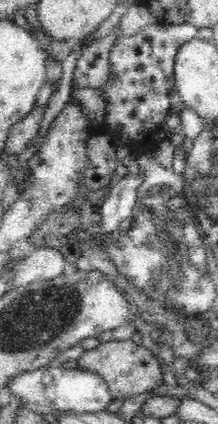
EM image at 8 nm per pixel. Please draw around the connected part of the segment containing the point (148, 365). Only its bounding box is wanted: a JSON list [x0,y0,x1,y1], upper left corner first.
[76,339,164,401]

